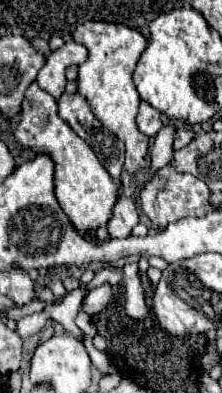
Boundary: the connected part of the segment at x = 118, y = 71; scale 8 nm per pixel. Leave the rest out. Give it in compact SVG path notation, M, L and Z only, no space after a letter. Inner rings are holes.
M86 21L74 33L74 41L82 43L88 49L88 61L80 65L78 75L78 91L86 97L88 105L92 107L94 117L112 131L120 141L126 145L126 161L124 171L134 175L136 171L148 165L148 145L150 137L138 131L136 127L136 113L140 105L138 91L132 83L134 67L146 49L148 41L134 29L126 25L114 25L104 21Z

